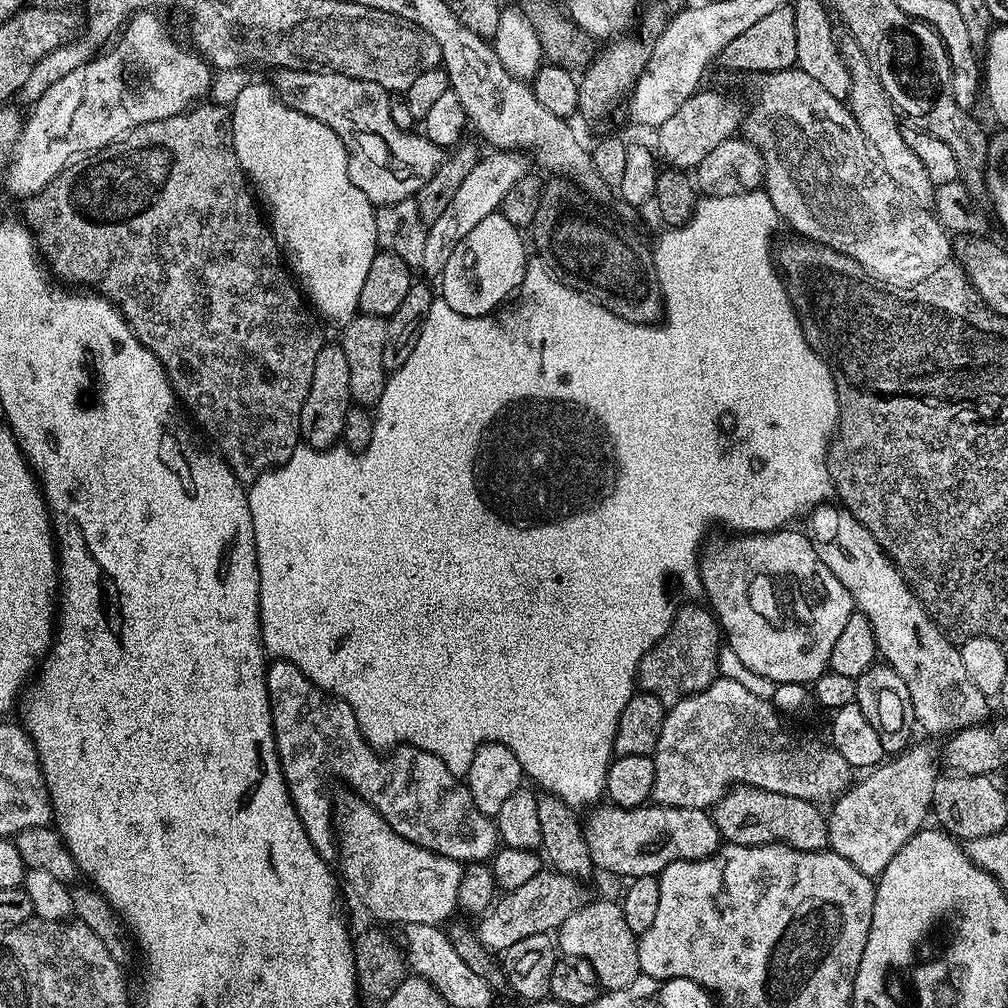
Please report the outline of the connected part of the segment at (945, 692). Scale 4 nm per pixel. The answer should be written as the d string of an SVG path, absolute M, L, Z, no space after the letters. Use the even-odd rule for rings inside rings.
M825 502L811 509L807 513L807 520L806 535L818 558L822 558L822 562L830 566L830 574L834 574L834 578L838 578L838 582L846 586L846 590L852 595L853 605L870 622L876 638L877 653L891 668L898 670L902 682L906 682L906 690L910 690L910 702L914 702L916 728L929 732L932 736L948 738L964 728L983 725L987 721L984 719L988 716L989 697L984 696L982 690L974 686L974 682L970 682L959 647L955 643L952 645L949 633L932 621L932 616L920 603L915 592L909 588L908 581L904 579L899 568L884 553L884 547L872 537L870 530L866 530L866 526L858 522L858 518L854 518L843 507L832 502Z

